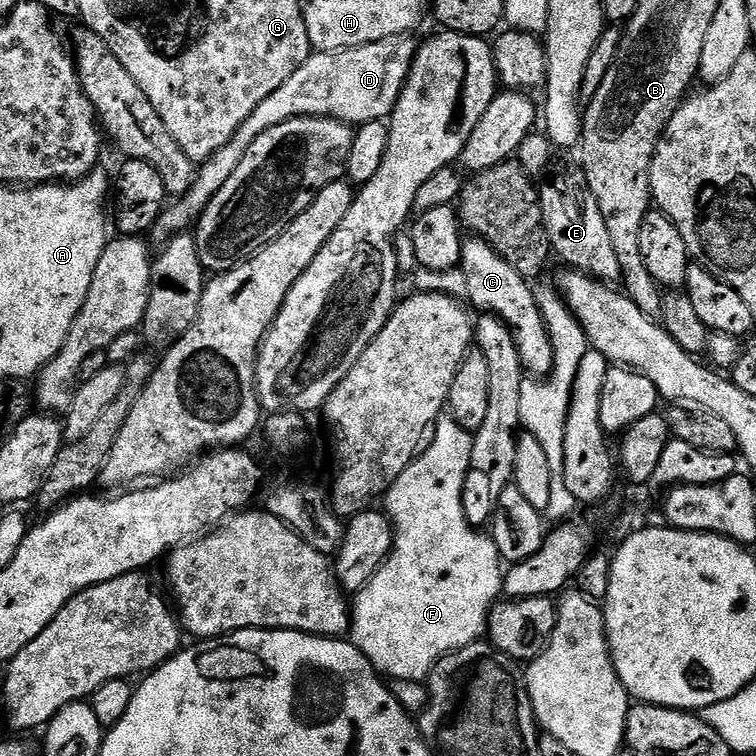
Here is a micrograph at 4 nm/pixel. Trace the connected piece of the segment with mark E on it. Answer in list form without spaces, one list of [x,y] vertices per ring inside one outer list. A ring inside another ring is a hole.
[[[579,167],[564,168],[561,172],[549,171],[539,181],[540,209],[546,226],[546,234],[552,243],[552,251],[565,260],[569,269],[583,272],[593,280],[616,282],[620,280],[618,258],[614,254],[614,246],[610,242],[610,234],[606,231],[606,221],[602,218],[602,210],[598,210],[598,202],[586,182],[583,171]]]

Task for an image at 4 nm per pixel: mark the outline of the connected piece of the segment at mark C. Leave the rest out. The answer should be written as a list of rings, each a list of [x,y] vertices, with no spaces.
[[[479,238],[464,240],[458,266],[466,274],[467,303],[473,309],[481,308],[481,313],[497,316],[507,328],[511,328],[525,373],[532,378],[552,375],[554,350],[550,346],[546,322],[542,322],[542,314],[538,310],[533,285],[522,274],[518,274],[518,270],[514,270],[506,258],[499,256],[485,240]]]

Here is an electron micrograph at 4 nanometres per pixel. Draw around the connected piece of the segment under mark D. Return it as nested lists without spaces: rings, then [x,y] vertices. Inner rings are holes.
[[[395,36],[382,42],[370,42],[366,46],[354,46],[346,50],[333,52],[313,51],[311,56],[266,98],[266,102],[258,105],[258,110],[238,126],[234,138],[230,142],[199,165],[196,179],[185,196],[169,203],[164,212],[156,220],[150,233],[151,239],[167,242],[174,234],[189,231],[199,221],[208,203],[222,190],[226,178],[238,170],[238,162],[250,150],[254,138],[274,126],[299,116],[329,116],[341,120],[343,124],[361,126],[376,121],[387,121],[392,115],[394,106],[404,89],[406,78],[412,69],[412,60],[416,56],[417,41],[408,36]]]

